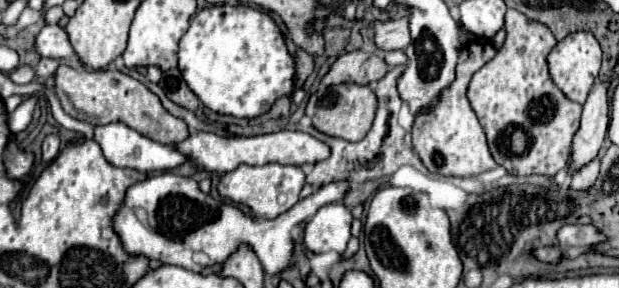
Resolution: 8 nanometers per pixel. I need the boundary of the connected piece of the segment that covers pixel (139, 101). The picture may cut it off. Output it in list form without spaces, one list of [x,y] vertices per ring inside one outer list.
[[[59,65],[55,73],[55,93],[65,113],[69,113],[79,121],[87,121],[91,125],[107,125],[107,123],[121,121],[127,127],[135,129],[137,133],[161,145],[173,145],[189,137],[187,125],[181,119],[167,113],[161,101],[143,83],[119,71],[111,71],[111,69],[85,71],[85,69]]]

